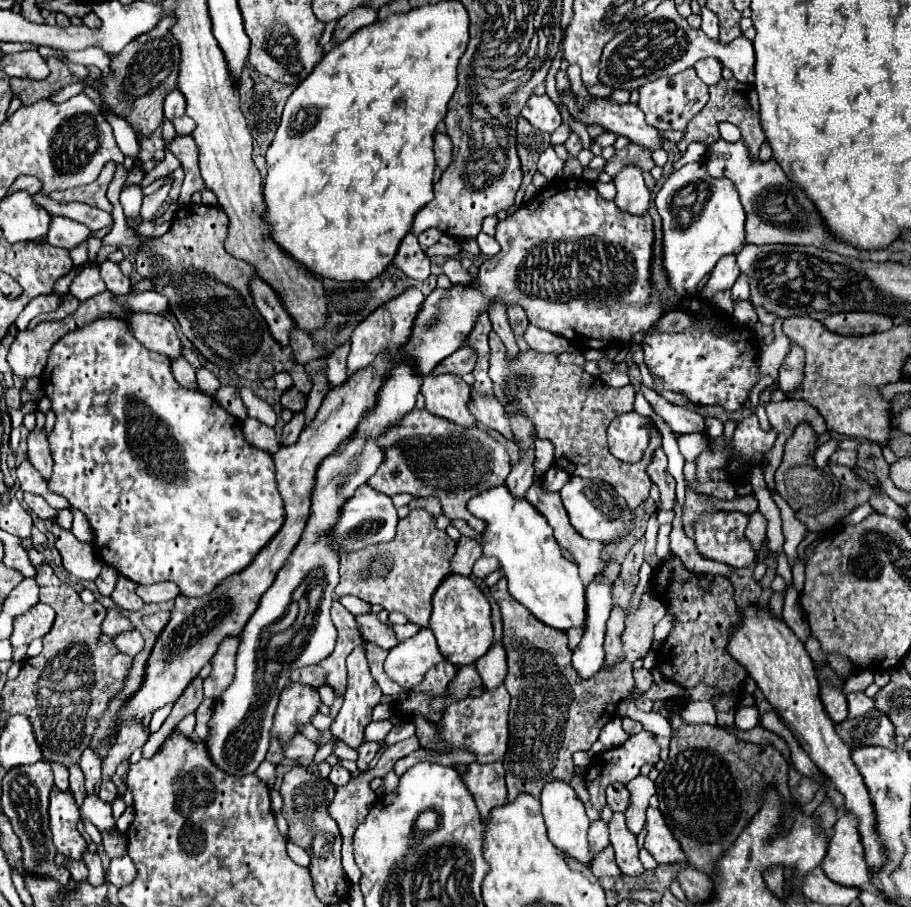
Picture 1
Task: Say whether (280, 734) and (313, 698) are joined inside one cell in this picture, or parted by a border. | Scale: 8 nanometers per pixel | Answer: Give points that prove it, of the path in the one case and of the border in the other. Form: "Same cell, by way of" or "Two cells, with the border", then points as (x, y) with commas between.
Same cell, by way of (292, 710)

